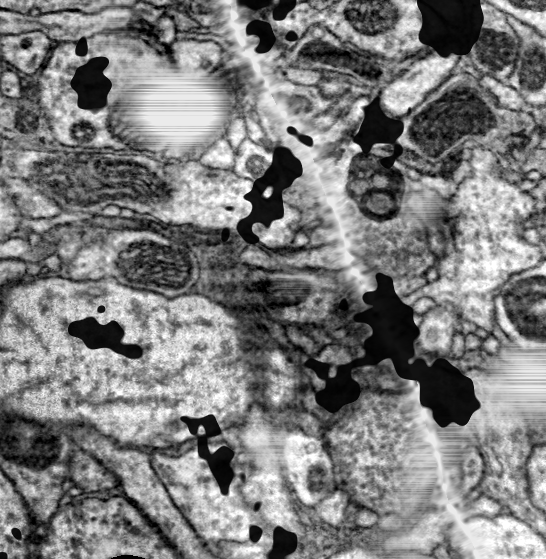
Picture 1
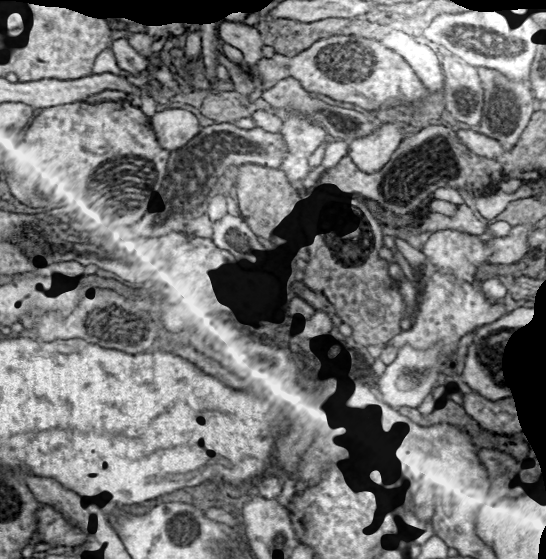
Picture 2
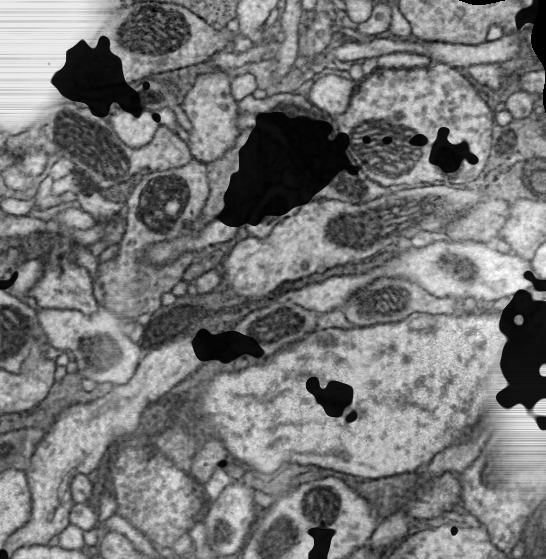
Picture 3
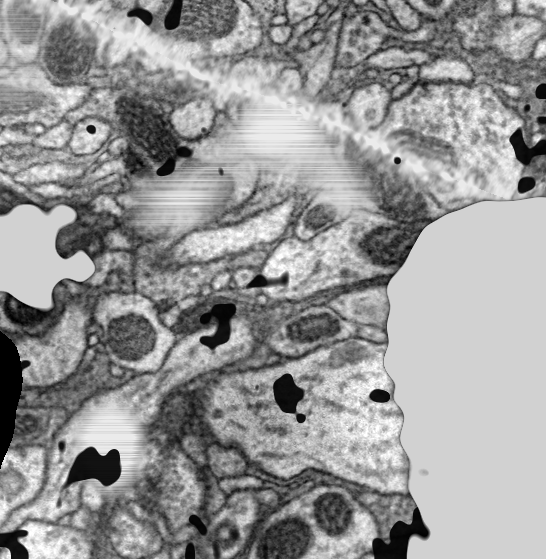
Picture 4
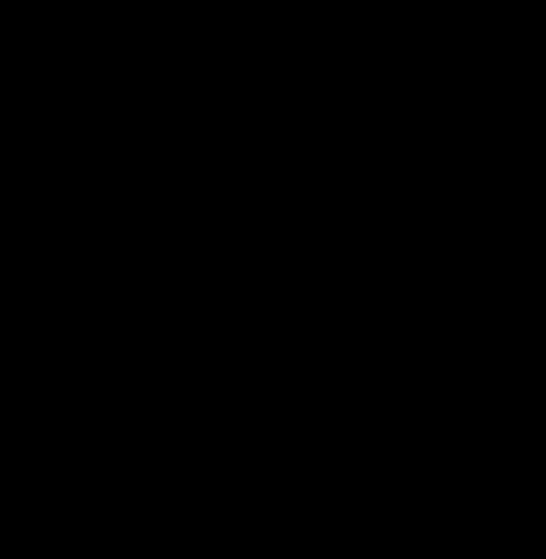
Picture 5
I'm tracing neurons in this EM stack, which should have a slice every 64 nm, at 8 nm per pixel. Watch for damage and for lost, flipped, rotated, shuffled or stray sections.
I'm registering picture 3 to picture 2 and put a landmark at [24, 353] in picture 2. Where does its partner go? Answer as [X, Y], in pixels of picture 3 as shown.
[474, 325]

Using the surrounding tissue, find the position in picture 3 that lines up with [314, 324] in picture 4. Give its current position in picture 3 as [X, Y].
[280, 319]

